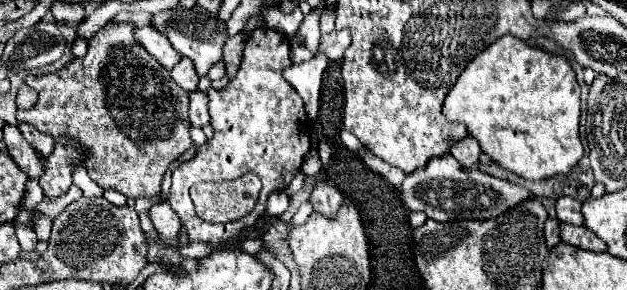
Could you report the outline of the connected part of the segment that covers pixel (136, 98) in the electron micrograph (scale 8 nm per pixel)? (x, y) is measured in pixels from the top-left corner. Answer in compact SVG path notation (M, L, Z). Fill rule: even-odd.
M107 24L89 40L89 50L81 60L75 58L73 64L65 64L53 74L29 76L25 82L37 90L39 100L29 110L17 110L17 122L27 122L51 136L65 132L65 136L77 136L81 144L89 144L87 172L103 190L113 188L127 198L155 198L161 194L161 180L169 164L191 146L189 94L177 88L169 72L145 54L145 48L133 40L133 32L131 24Z

